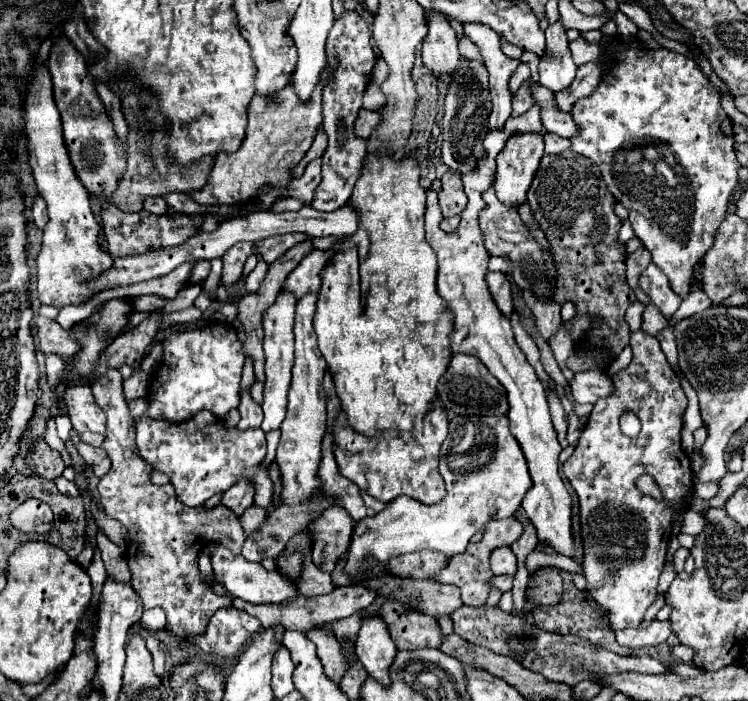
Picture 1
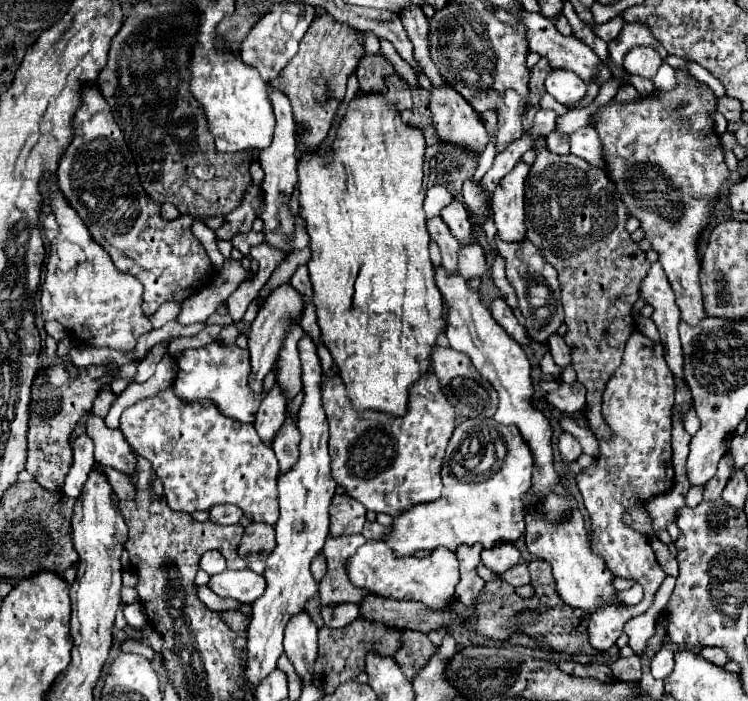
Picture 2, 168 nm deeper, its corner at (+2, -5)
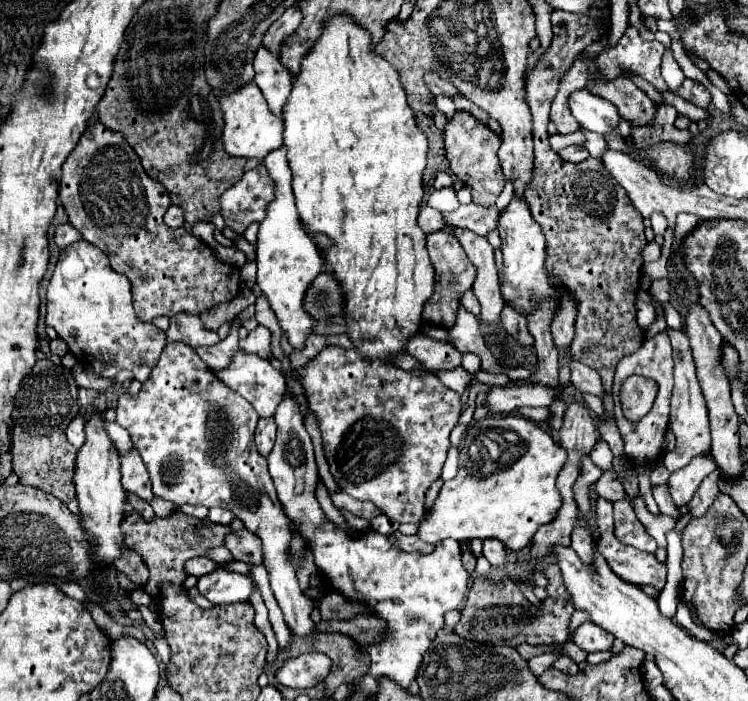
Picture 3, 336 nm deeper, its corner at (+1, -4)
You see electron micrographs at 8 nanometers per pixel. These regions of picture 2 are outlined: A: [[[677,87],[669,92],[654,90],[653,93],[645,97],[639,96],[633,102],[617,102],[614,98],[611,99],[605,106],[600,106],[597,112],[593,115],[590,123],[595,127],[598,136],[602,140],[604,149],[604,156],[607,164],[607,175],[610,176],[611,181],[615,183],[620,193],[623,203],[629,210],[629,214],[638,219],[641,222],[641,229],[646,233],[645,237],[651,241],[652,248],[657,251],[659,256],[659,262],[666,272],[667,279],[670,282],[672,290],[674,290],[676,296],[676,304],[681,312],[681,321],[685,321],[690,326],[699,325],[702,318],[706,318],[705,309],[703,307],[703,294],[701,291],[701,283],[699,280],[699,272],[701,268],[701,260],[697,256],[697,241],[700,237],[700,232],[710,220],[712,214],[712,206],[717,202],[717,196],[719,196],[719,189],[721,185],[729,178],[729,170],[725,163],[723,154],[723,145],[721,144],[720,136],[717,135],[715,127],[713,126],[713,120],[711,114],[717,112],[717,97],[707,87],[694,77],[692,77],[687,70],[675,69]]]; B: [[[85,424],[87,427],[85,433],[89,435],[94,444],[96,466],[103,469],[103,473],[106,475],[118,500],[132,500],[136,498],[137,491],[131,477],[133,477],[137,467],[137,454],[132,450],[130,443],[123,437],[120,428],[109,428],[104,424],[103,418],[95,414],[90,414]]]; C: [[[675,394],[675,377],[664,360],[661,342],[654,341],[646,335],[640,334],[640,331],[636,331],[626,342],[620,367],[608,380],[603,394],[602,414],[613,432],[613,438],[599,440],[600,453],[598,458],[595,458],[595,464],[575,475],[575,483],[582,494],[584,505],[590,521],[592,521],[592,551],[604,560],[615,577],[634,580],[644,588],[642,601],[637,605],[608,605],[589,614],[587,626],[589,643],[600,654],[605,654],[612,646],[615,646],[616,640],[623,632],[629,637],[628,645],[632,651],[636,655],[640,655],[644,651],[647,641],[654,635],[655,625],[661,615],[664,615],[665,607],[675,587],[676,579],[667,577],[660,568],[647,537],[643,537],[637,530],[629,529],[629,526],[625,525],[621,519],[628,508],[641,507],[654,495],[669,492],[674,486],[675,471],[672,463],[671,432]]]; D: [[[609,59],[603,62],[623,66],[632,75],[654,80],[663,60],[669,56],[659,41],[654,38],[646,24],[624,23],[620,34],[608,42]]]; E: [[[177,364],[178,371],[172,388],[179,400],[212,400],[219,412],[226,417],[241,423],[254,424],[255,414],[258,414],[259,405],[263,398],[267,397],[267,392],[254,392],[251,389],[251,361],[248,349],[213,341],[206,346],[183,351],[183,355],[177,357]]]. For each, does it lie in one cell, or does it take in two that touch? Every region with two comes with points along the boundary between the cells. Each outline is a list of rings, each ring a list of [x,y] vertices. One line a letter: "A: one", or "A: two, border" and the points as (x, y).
A: one
B: two, border (96, 464), (99, 463), (115, 468), (130, 478)
C: two, border (666, 576), (657, 588), (652, 604), (643, 612), (632, 616), (623, 625), (623, 631)
D: two, border (663, 59), (651, 47), (637, 45), (623, 57), (622, 65)
E: one

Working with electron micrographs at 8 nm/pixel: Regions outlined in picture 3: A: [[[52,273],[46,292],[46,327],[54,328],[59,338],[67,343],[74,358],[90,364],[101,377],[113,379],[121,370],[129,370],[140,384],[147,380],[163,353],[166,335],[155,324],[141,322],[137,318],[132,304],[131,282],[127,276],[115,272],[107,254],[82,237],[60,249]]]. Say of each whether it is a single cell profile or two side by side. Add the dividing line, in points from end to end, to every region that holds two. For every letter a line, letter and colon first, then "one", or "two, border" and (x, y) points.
A: one

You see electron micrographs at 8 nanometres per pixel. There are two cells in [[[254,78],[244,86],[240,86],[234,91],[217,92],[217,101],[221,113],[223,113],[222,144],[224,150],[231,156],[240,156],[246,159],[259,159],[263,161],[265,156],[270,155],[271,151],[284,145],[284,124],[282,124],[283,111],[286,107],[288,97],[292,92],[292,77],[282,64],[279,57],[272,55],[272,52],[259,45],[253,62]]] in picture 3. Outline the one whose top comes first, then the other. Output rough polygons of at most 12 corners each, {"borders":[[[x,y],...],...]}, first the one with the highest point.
{"borders":[[[262,45],[252,82],[272,115],[282,119],[292,92],[291,73]],[[259,86],[217,92],[222,144],[263,161],[284,145],[284,124]]]}

